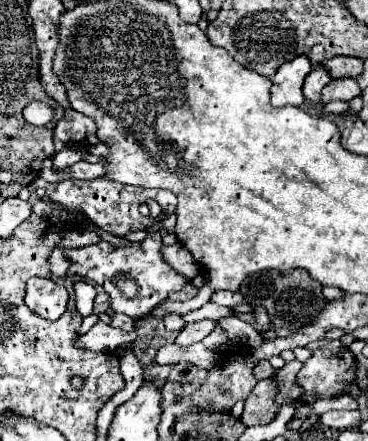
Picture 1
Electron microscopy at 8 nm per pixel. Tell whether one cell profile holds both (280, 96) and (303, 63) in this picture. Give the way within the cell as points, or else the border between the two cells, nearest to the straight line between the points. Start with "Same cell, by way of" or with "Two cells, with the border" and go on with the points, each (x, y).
Same cell, by way of (292, 78)

